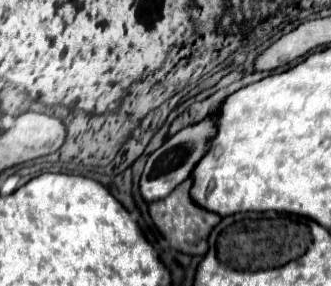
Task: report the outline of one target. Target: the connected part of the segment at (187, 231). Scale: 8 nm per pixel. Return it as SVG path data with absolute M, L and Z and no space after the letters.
M184 181L168 197L164 197L156 203L150 203L150 217L164 235L170 233L170 243L176 249L190 253L190 255L204 255L206 253L206 237L210 235L210 229L218 221L222 221L222 217L218 213L206 211L200 205L196 205L190 197L190 189L192 189L192 181Z

